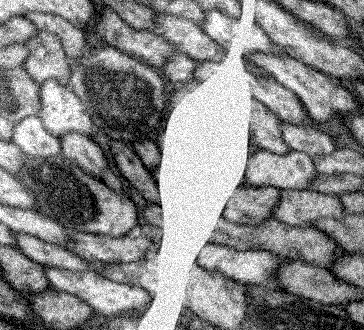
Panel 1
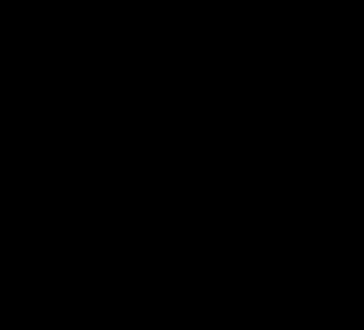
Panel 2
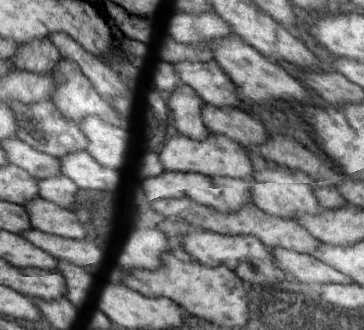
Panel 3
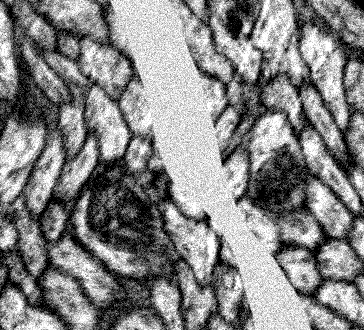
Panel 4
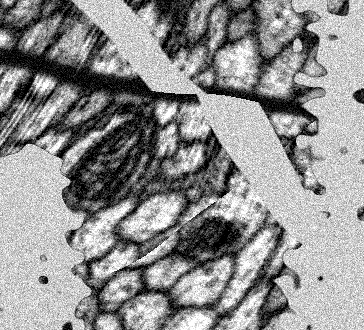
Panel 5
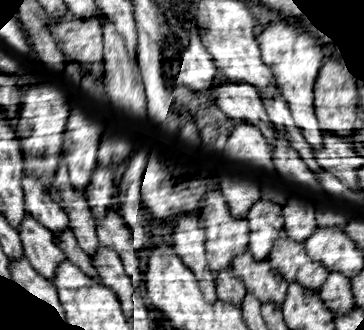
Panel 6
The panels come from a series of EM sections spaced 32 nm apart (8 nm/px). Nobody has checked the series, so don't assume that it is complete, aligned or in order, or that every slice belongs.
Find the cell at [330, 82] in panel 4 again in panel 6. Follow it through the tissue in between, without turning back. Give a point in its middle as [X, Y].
[297, 61]

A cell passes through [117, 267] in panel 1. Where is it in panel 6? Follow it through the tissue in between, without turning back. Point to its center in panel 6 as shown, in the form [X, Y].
[224, 27]

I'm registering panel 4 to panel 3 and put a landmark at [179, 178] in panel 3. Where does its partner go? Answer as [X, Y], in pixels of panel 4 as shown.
[133, 123]

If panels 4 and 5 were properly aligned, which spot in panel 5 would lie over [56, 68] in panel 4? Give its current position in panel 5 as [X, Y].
[208, 28]

